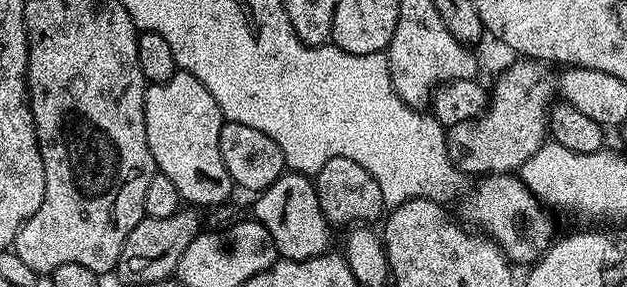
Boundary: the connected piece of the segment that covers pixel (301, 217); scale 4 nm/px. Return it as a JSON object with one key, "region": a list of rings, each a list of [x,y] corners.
{"region":[[[292,171],[282,174],[271,187],[262,190],[254,201],[252,216],[267,227],[280,258],[306,261],[330,248],[331,226],[319,207],[316,184],[306,174]]]}

